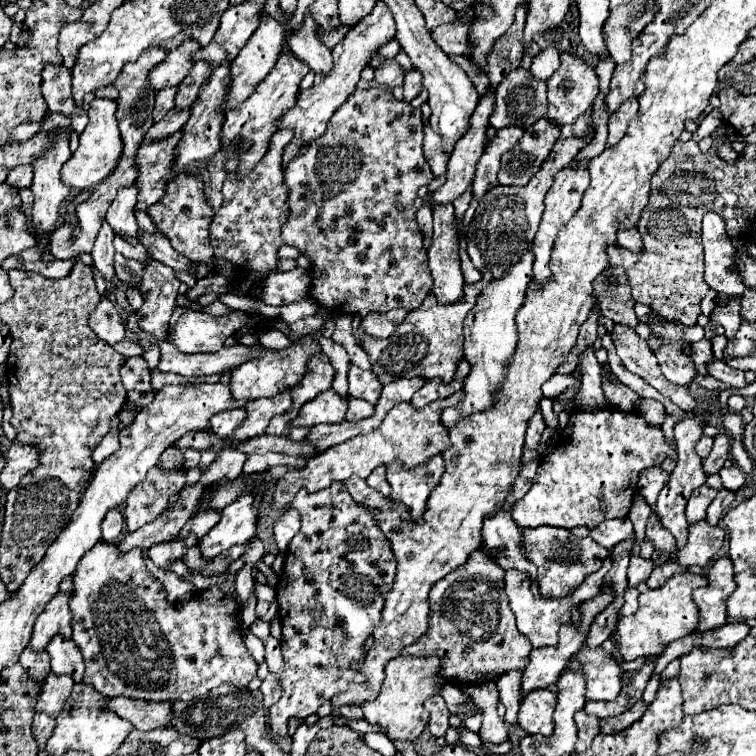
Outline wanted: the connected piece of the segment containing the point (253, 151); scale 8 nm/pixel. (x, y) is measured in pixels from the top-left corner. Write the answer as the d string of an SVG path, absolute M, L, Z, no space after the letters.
M282 52L276 66L254 90L254 96L250 96L246 104L238 104L238 108L230 108L230 112L226 112L226 122L222 126L222 148L226 148L232 140L252 140L254 142L250 150L242 152L240 176L246 176L250 168L254 168L256 162L264 156L270 136L278 130L278 120L282 118L282 112L288 112L294 106L294 100L300 92L300 82L308 72L310 68L306 68L302 60L292 56L292 52Z

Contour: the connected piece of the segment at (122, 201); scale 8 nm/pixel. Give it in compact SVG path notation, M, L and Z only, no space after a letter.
M132 184L132 188L120 188L118 196L110 204L106 212L106 220L112 226L112 230L120 236L136 236L138 224L134 218L134 200L138 196L138 186Z

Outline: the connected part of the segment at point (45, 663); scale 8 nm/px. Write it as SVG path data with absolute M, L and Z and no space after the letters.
M26 646L26 650L20 656L20 664L38 682L44 682L46 676L48 676L48 672L50 672L50 656L46 656L46 650L34 652L34 648Z

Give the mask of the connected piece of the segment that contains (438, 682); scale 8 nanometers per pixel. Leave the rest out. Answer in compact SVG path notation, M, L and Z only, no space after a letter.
M398 656L386 664L386 680L382 684L380 696L362 706L364 720L370 724L380 724L386 730L386 736L396 740L416 740L422 730L428 726L428 712L424 710L424 700L436 696L448 680L440 676L440 660L438 656Z

